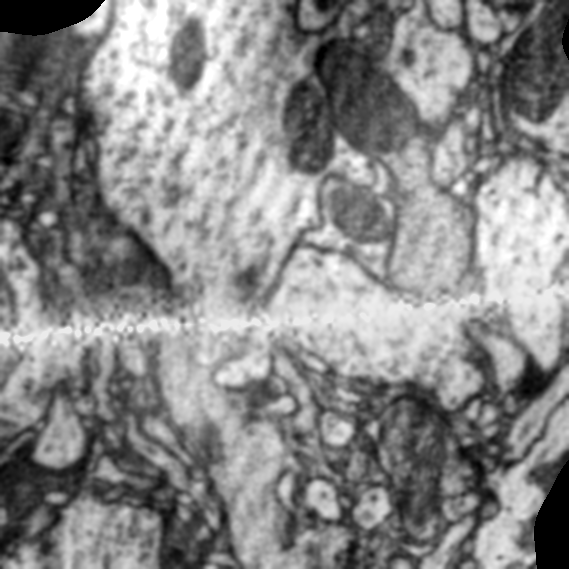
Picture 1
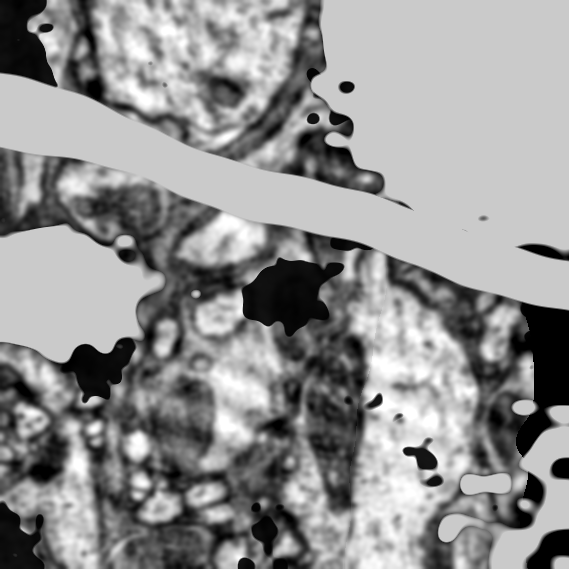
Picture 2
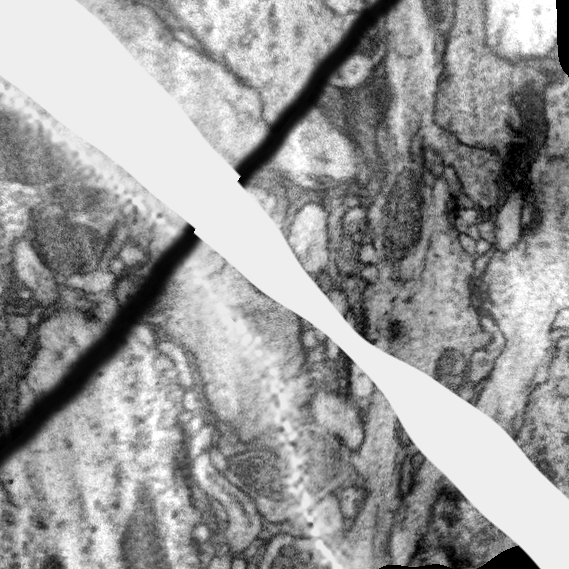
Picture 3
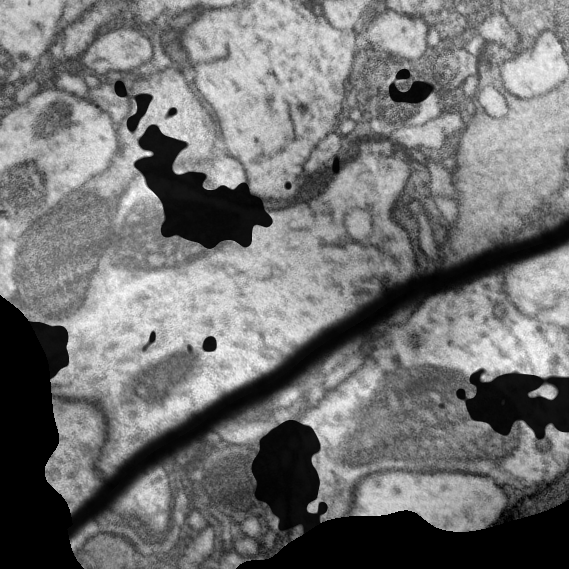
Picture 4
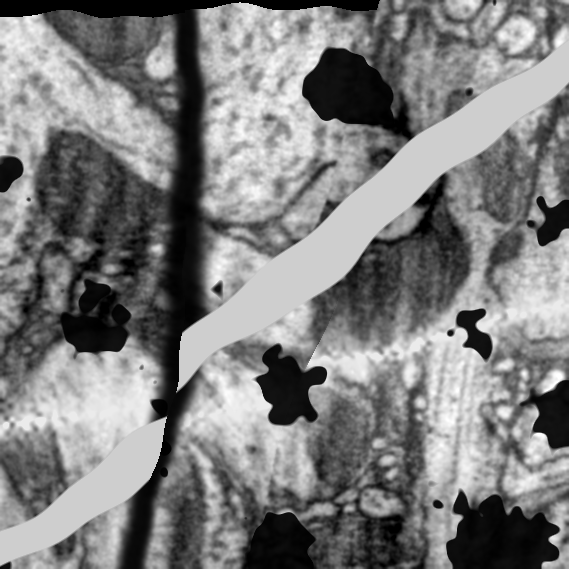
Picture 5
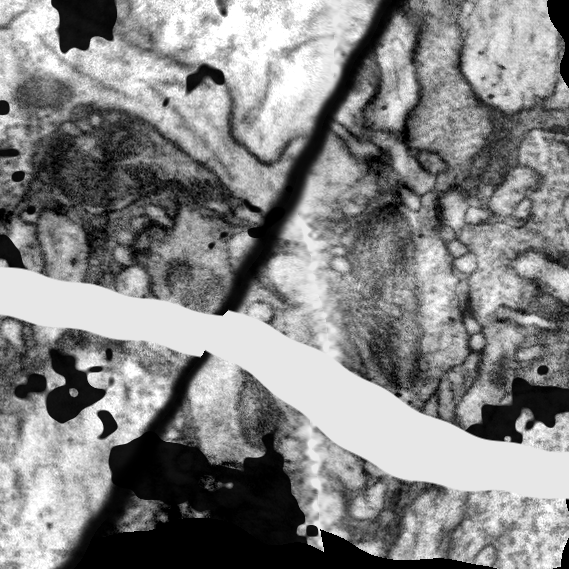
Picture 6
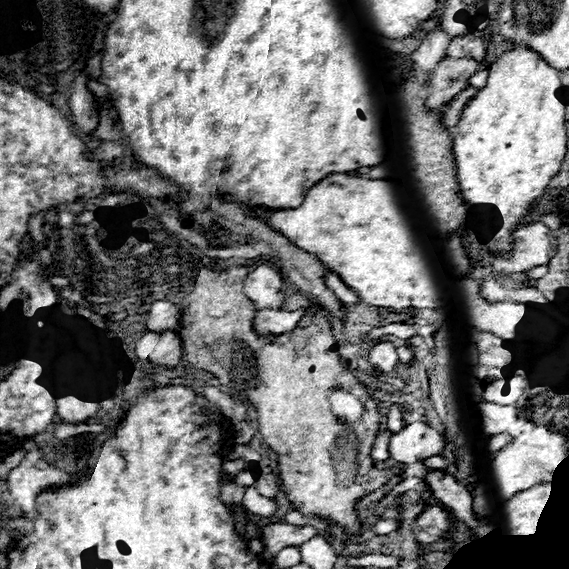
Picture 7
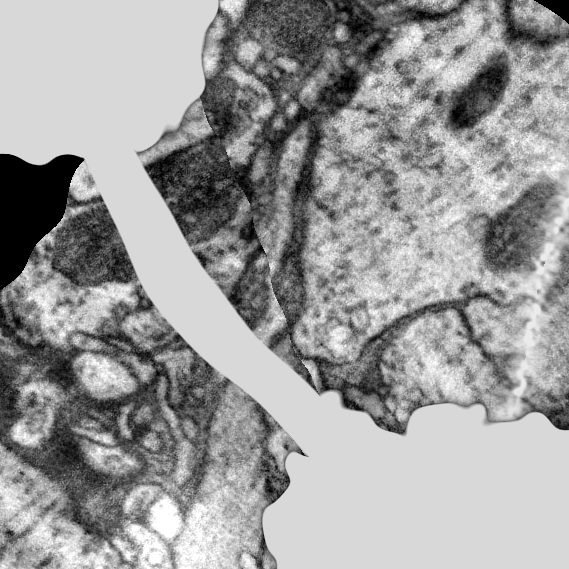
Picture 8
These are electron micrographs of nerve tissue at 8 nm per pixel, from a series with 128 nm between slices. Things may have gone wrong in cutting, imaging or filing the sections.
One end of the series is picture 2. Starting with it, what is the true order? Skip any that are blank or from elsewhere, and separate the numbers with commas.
2, 5, 3, 6, 7, 1, 8, 4

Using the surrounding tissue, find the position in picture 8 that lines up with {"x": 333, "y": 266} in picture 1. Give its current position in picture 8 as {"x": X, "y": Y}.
{"x": 472, "y": 334}

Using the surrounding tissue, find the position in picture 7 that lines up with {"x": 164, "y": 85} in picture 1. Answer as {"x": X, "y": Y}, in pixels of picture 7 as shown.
{"x": 186, "y": 75}

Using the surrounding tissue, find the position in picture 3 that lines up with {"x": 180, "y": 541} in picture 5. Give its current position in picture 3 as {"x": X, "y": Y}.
{"x": 122, "y": 412}

